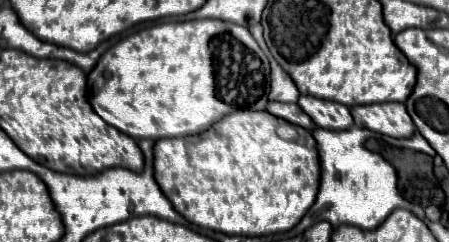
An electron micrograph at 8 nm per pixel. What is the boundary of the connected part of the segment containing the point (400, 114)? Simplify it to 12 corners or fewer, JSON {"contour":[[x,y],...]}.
{"contour":[[404,103],[356,105],[354,123],[388,137],[412,137]]}

